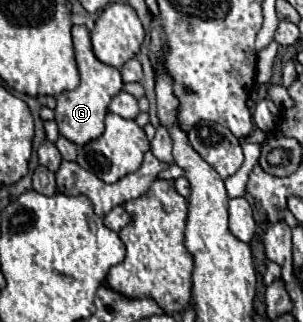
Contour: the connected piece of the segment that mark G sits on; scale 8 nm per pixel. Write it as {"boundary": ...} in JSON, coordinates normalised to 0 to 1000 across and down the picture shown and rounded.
{"boundary":[[[238,81],[238,124],[244,124],[244,161],[251,161],[251,199],[264,217],[264,267],[244,280],[218,280],[185,298],[185,385],[205,422],[218,422],[231,441],[271,453],[290,435],[323,429],[343,410],[343,360],[356,348],[356,323],[383,286],[403,280],[409,255],[396,236],[396,217],[376,205],[356,205],[330,193],[297,137],[297,99],[284,81]]]}

